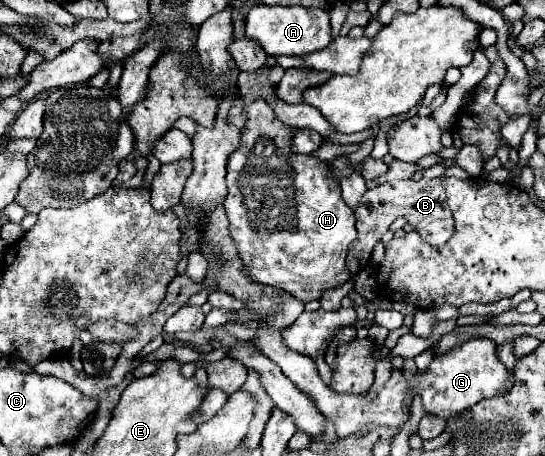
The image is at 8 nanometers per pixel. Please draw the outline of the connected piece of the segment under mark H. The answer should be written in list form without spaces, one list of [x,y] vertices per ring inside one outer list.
[[[256,100],[244,110],[246,126],[240,134],[242,144],[238,152],[230,156],[226,172],[228,202],[224,202],[224,206],[228,206],[226,214],[230,220],[230,234],[236,240],[244,266],[256,282],[280,288],[304,304],[318,300],[322,292],[338,288],[350,278],[346,254],[356,238],[354,212],[346,208],[338,184],[326,180],[326,162],[290,150],[292,130],[276,118],[274,110],[270,110],[264,100]]]

